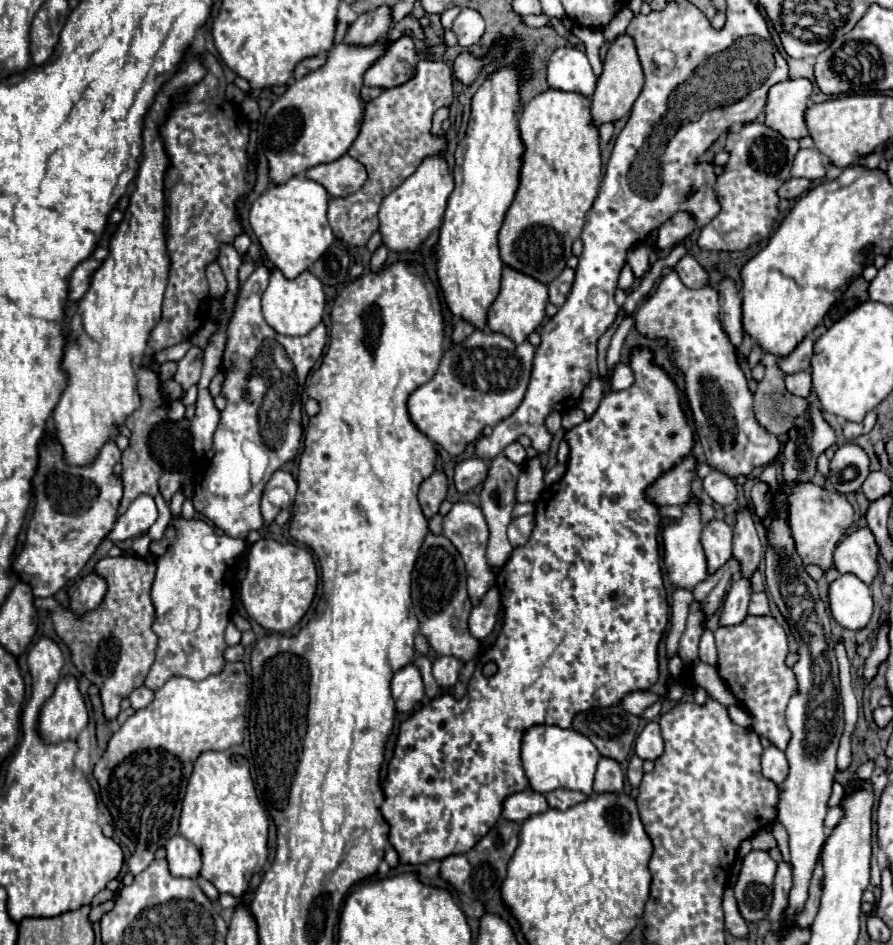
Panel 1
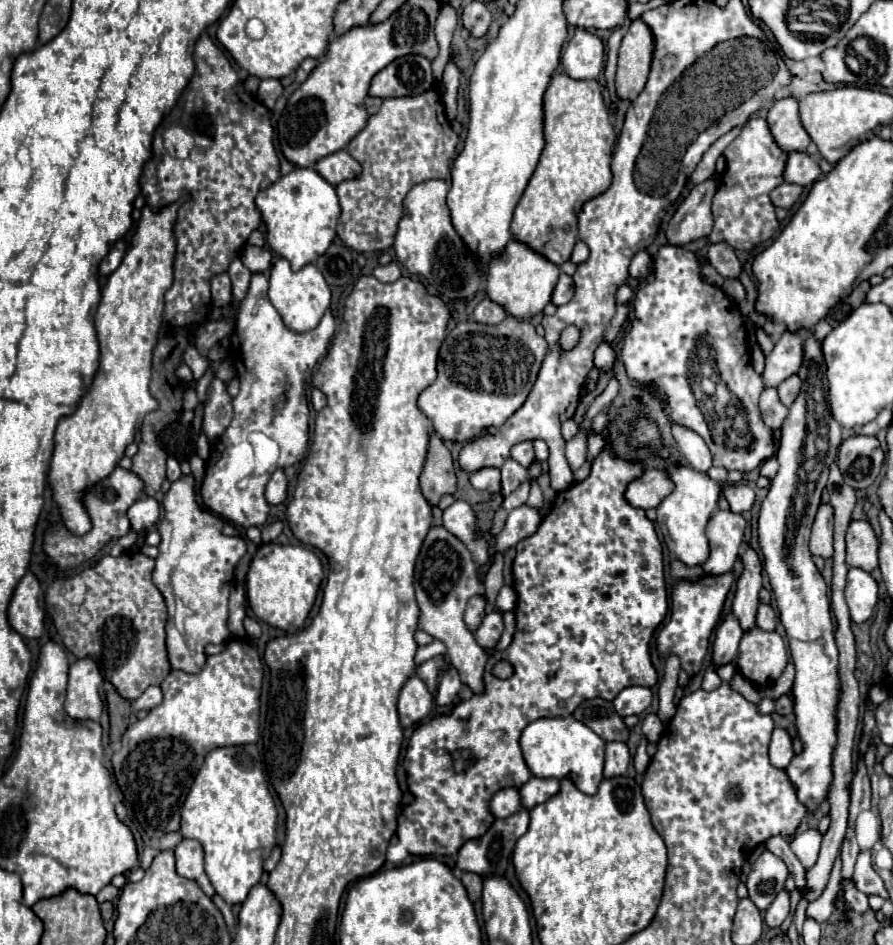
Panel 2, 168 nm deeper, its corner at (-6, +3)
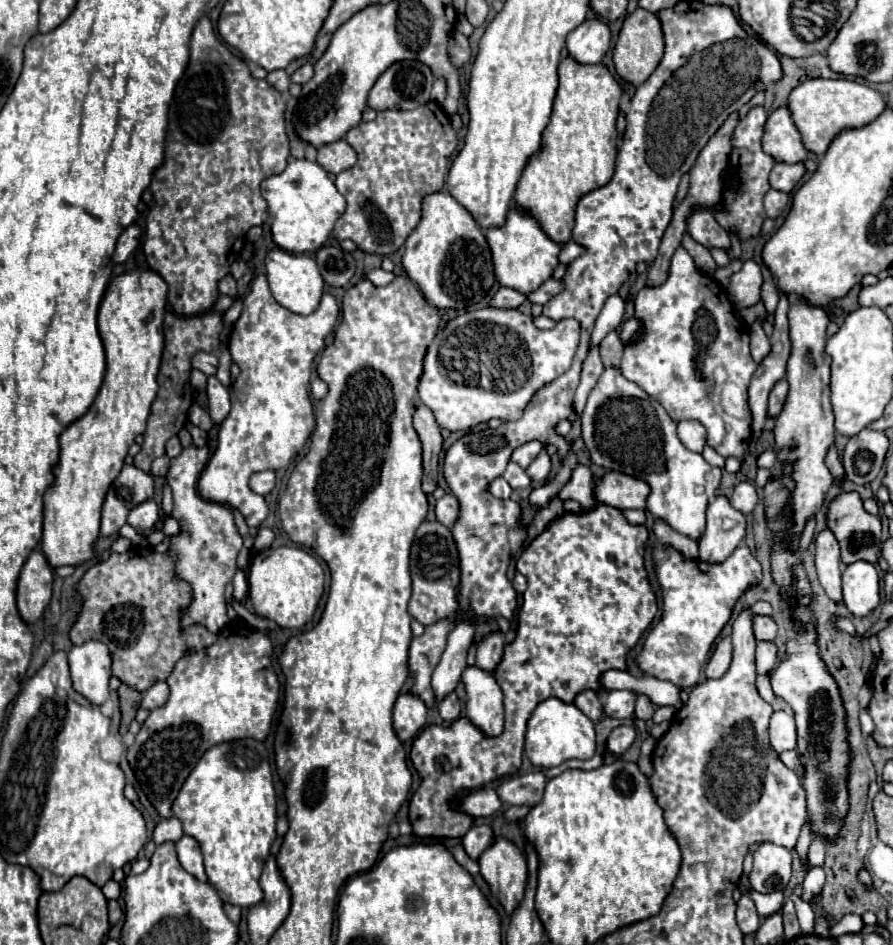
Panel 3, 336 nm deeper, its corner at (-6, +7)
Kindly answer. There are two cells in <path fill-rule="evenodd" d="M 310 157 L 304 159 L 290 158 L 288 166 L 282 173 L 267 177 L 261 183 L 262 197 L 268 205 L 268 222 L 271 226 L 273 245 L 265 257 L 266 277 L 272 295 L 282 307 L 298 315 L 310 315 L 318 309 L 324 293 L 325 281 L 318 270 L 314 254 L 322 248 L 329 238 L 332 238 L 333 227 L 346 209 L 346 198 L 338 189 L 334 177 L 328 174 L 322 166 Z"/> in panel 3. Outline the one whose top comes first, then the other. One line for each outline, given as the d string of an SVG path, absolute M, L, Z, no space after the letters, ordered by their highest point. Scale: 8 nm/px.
M310 157L290 158L282 173L267 177L261 183L262 197L268 205L274 247L289 253L311 254L332 238L333 227L346 209L346 198L338 189L334 177Z
M270 247L265 257L266 277L272 295L282 307L298 315L310 315L318 309L324 293L325 281L318 270L314 255L289 253Z

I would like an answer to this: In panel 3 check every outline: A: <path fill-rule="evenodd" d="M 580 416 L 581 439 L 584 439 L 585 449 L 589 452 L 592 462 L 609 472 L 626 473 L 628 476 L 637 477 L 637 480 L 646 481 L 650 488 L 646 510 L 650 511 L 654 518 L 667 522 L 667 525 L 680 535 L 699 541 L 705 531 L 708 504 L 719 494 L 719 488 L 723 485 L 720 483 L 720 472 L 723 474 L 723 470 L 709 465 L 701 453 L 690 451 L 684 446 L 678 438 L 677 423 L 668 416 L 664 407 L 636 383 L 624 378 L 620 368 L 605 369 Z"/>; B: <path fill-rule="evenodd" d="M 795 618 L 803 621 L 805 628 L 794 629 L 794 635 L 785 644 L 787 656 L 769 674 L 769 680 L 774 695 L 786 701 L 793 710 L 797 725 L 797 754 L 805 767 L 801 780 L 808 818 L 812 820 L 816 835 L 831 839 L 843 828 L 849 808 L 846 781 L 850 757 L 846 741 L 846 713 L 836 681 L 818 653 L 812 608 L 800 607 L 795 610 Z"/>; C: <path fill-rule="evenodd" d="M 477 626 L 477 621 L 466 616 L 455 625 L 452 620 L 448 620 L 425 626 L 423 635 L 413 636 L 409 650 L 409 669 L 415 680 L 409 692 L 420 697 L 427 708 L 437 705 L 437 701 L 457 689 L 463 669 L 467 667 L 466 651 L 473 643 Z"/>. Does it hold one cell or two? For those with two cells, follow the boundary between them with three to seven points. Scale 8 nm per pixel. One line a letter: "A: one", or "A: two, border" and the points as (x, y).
A: one
B: one
C: two, border (454, 625), (447, 634), (445, 646), (430, 677), (432, 692), (437, 700)

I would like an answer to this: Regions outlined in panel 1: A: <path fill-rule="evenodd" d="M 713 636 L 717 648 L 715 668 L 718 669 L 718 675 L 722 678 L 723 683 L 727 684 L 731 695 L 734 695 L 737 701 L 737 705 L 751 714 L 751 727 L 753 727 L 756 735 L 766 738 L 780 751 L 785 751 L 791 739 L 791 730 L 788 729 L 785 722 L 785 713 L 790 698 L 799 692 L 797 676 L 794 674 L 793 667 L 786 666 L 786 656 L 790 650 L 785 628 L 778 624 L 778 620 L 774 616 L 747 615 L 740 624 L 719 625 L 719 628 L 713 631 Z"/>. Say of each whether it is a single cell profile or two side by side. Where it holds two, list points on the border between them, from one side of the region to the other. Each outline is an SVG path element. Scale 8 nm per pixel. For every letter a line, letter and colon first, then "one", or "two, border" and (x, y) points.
A: one

